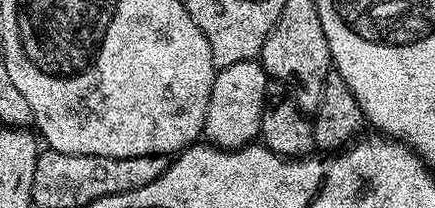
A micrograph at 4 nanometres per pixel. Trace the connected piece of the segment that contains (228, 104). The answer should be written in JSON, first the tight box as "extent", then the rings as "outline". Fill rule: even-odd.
{"extent":[203,59,269,150],"outline":[[[257,59],[239,61],[238,64],[221,67],[217,71],[204,121],[203,137],[209,145],[224,150],[237,150],[251,145],[259,137],[265,89],[269,81],[264,66]]]}

